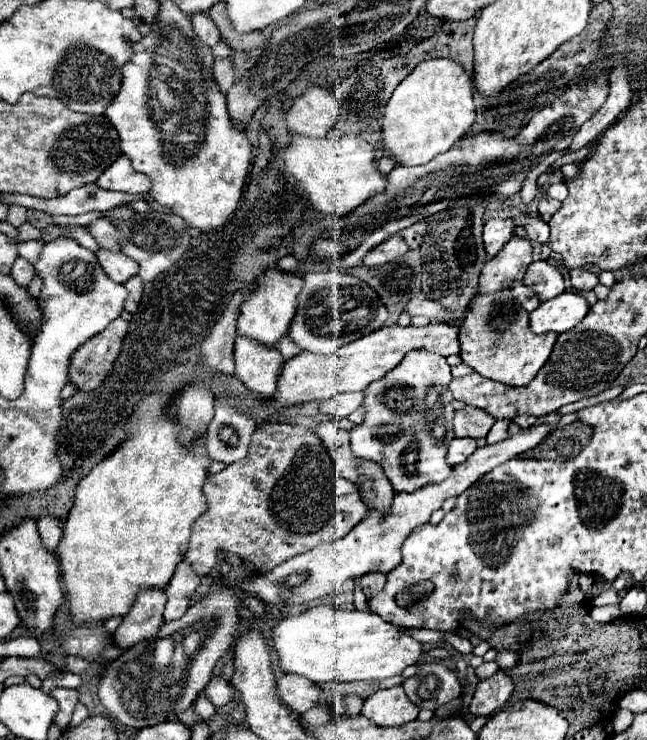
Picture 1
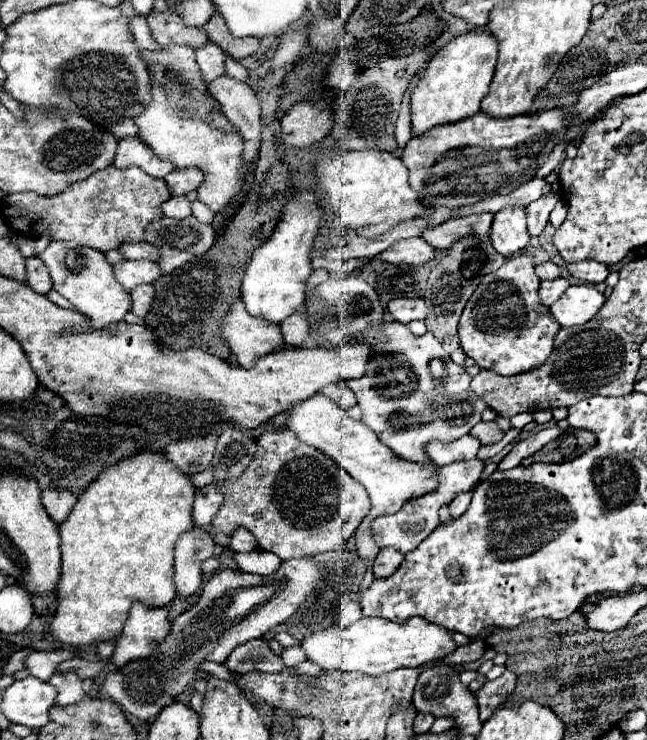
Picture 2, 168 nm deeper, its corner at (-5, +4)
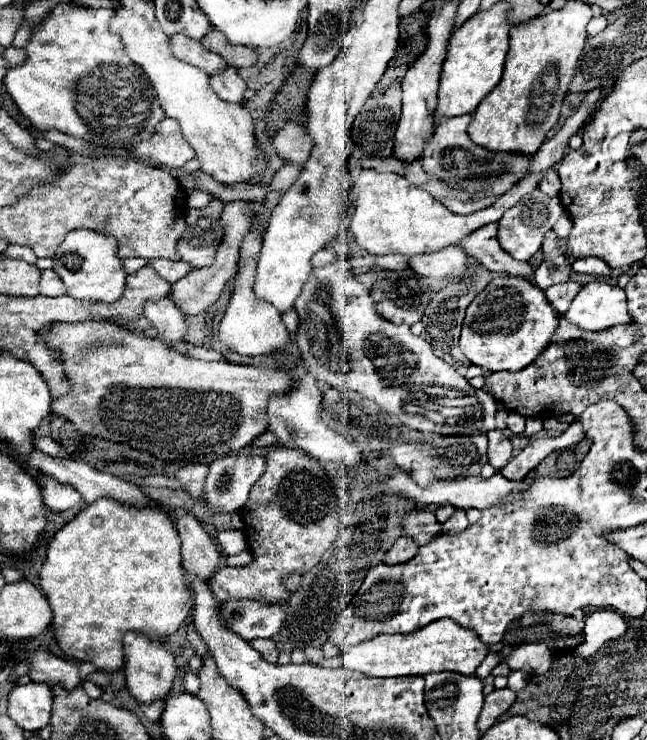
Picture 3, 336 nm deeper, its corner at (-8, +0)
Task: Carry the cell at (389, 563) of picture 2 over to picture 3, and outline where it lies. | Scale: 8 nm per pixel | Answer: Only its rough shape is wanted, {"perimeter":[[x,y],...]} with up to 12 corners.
{"perimeter":[[399,537],[383,563],[399,565],[417,555],[413,539]]}

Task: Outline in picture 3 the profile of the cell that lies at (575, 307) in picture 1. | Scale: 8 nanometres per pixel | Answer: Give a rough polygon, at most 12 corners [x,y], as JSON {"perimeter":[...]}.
{"perimeter":[[593,281],[563,317],[585,331],[627,323],[625,291]]}

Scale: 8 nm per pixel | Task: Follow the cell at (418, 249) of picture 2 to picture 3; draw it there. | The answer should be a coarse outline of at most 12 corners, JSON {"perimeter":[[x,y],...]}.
{"perimeter":[[459,247],[409,257],[415,273],[461,277],[467,255]]}

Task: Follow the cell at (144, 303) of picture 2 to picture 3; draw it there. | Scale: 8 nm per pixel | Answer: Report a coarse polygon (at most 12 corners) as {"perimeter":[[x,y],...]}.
{"perimeter":[[169,297],[147,301],[143,315],[159,337],[179,345],[183,313]]}

